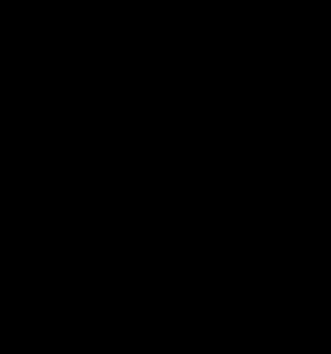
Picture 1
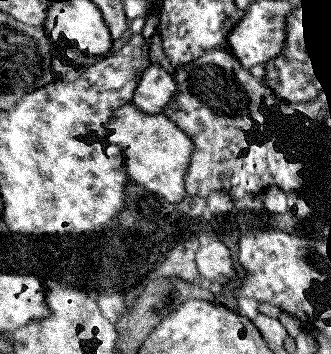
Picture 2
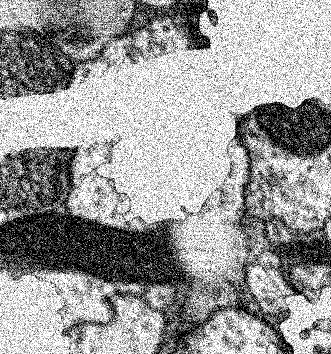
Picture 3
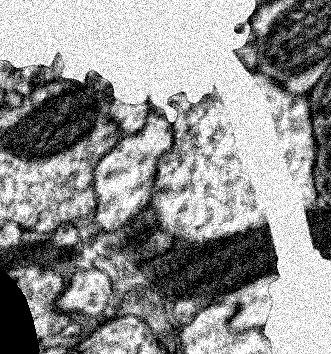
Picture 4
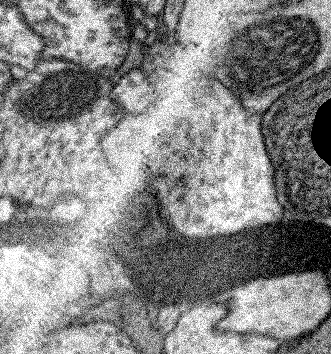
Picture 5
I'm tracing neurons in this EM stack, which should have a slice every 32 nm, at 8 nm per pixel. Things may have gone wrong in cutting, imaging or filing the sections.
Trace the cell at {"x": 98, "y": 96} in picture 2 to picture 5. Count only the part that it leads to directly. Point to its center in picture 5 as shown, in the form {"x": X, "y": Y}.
{"x": 213, "y": 175}

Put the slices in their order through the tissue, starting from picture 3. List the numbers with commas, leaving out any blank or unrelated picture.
3, 4, 5, 2

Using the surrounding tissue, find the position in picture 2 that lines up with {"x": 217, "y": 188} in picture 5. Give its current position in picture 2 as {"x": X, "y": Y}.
{"x": 60, "y": 188}

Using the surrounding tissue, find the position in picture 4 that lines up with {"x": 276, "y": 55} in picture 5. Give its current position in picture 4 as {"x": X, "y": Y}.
{"x": 311, "y": 32}

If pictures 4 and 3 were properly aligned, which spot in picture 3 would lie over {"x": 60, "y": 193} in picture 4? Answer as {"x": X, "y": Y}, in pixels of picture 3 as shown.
{"x": 279, "y": 186}

